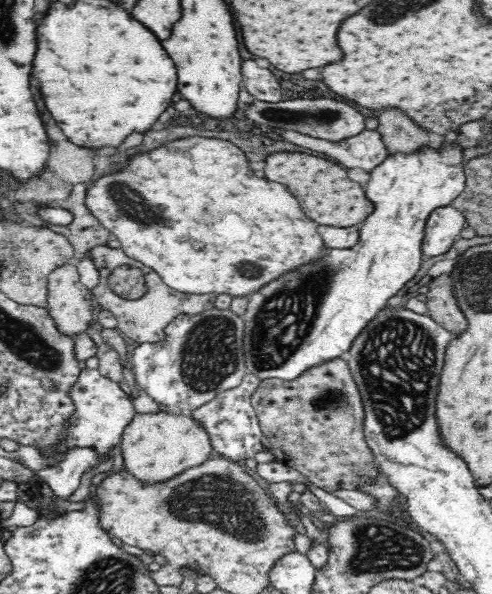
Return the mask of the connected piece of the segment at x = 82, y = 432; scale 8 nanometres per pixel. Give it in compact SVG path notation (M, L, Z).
M92 368L81 369L77 380L69 387L69 396L73 403L74 413L63 422L61 438L55 444L48 446L45 453L49 457L57 457L57 461L60 462L68 455L68 451L72 451L76 447L80 449L93 449L96 452L95 464L92 464L88 470L96 467L102 461L114 460L114 449L121 445L121 439L126 426L137 415L132 404L133 398L126 394L117 383L114 383L107 376L103 376L97 369Z

